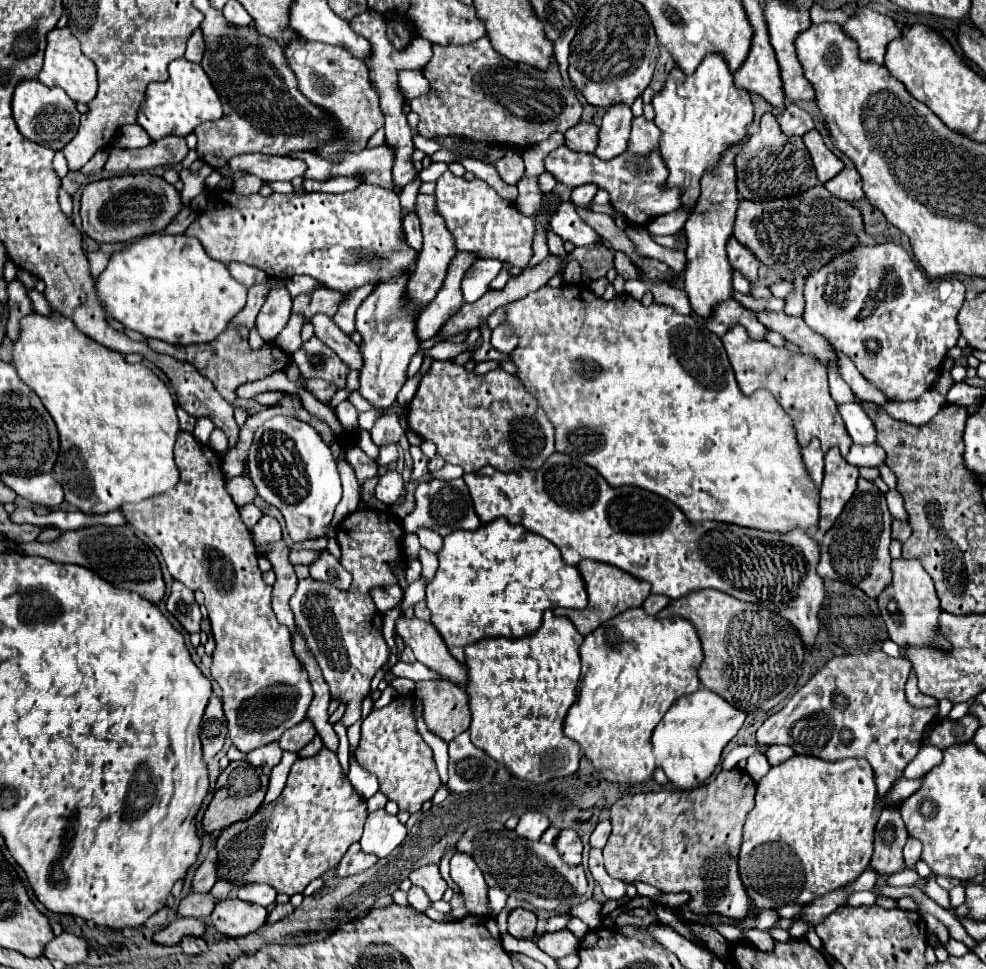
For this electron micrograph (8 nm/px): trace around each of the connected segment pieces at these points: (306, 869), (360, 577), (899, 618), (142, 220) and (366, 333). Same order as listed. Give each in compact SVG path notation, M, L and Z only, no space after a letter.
M324 747L314 757L296 759L288 773L286 787L276 801L262 805L252 817L222 829L220 837L216 839L216 873L218 877L228 879L234 887L242 887L248 883L266 883L274 887L278 893L302 893L310 881L322 877L328 869L334 869L340 863L344 851L360 839L366 817L366 801L344 777L336 753Z
M372 507L368 509L360 509L350 513L338 527L336 527L336 539L342 551L342 559L340 563L344 565L344 569L352 575L352 585L346 591L340 591L324 581L316 581L316 579L300 579L296 593L290 599L290 609L296 617L296 627L302 633L308 649L312 651L318 667L322 669L324 681L330 685L330 693L332 697L338 697L340 701L348 703L348 709L342 717L342 723L346 727L354 725L356 721L362 719L362 699L368 695L370 691L370 681L376 675L378 669L382 669L388 661L390 661L390 647L382 635L382 615L376 611L376 605L372 601L372 589L376 587L388 587L388 585L396 585L398 579L394 575L394 569L400 567L402 563L402 539L404 539L404 525L402 519L394 513L386 513L386 511L376 511Z
M894 559L892 561L892 583L878 595L878 609L888 627L890 639L900 647L908 645L934 645L938 649L948 649L948 641L936 633L940 601L934 591L930 575L922 569L916 559Z
M150 173L120 175L88 183L80 199L80 217L84 233L98 243L124 243L142 235L162 233L180 213L180 191Z
M400 275L400 279L392 279L392 283L380 283L356 311L356 331L366 341L364 367L360 371L360 395L372 407L390 407L396 401L400 387L406 383L406 367L420 345L414 331L416 315L412 319L396 319L400 295L404 295L404 279L408 279L408 275Z

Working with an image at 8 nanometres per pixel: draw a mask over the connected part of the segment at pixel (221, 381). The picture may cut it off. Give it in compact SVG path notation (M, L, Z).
M228 327L220 337L216 337L212 343L208 343L208 371L202 373L206 379L216 385L216 391L226 399L226 401L236 401L236 387L248 381L256 381L262 377L272 375L274 371L284 369L290 363L290 355L286 355L280 347L276 345L264 345L256 351L248 347L248 341L240 339L234 327Z

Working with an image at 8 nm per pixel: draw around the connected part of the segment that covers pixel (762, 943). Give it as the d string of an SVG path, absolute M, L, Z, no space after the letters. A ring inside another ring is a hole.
M748 929L744 933L744 941L758 947L758 949L762 949L762 951L772 951L772 947L774 947L774 941L772 941L770 933L758 931L758 929Z

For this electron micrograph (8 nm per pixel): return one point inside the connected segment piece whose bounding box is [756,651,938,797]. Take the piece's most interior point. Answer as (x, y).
(855, 706)

